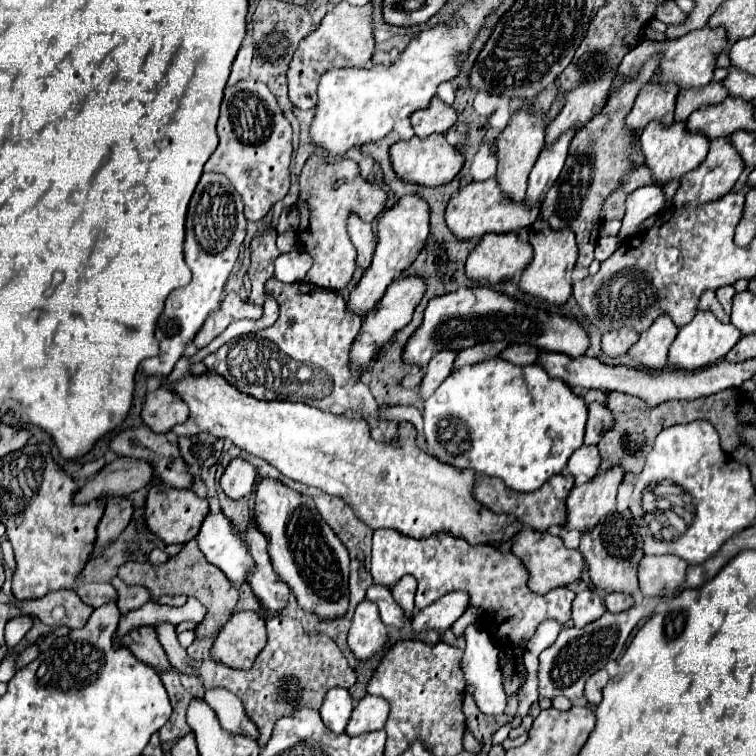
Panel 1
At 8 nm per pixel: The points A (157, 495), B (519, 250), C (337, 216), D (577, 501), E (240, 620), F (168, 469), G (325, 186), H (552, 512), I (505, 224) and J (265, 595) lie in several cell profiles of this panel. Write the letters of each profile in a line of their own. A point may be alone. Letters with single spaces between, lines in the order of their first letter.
A
B
C G
D
E
F
H
I
J

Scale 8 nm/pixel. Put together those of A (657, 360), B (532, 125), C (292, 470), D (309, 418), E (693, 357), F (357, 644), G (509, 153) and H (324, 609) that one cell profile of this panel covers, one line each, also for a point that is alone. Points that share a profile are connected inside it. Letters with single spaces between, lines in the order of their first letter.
A
B G
C D
E
F
H

